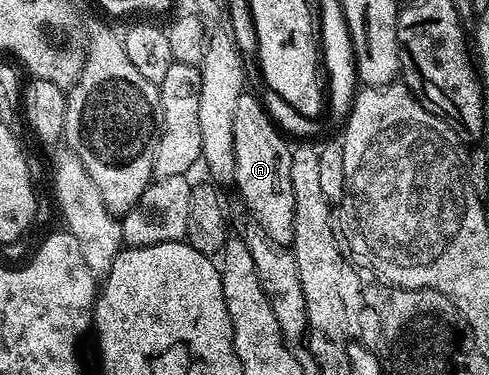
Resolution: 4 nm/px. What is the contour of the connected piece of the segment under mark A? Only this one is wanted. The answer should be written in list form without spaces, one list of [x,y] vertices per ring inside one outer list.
[[[244,94],[237,98],[233,113],[233,154],[235,155],[235,178],[233,187],[239,191],[245,207],[251,211],[250,219],[273,242],[284,246],[295,243],[293,234],[293,181],[289,179],[289,158],[292,145],[279,133],[269,113],[257,97]]]

